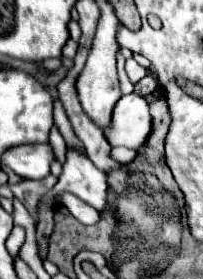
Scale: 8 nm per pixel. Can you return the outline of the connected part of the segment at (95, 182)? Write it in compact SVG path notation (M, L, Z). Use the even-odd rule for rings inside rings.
M68 147L66 149L66 161L62 165L62 173L58 177L58 183L54 185L48 194L41 197L41 201L55 205L55 196L60 191L74 193L94 209L102 211L106 205L106 173L100 171L84 151Z

